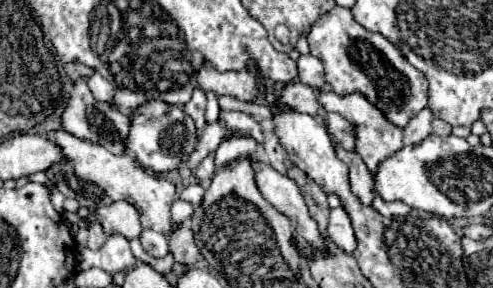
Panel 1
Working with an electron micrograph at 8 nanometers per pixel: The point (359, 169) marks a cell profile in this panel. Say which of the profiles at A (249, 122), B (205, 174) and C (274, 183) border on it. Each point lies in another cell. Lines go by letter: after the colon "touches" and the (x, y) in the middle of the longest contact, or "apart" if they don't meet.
A: apart
B: apart
C: apart

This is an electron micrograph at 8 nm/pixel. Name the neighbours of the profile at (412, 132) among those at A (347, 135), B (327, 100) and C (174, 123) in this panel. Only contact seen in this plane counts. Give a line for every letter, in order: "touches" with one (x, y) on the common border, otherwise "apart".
A: apart
B: touches (403, 137)
C: apart

